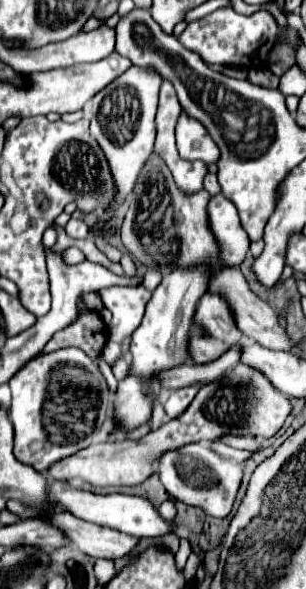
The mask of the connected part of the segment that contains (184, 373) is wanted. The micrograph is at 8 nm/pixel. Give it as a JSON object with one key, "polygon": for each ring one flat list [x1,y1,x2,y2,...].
{"polygon":[[229,349,227,353,223,353,213,363,207,363,207,365,183,363,183,367,175,367,175,369,167,371,167,373,161,375,161,383,167,387,167,391,171,391,171,389,179,389,179,387,197,383,197,381,199,383,211,381,211,379,217,379,227,369,231,369,235,363,239,363,239,351,237,349]]}

